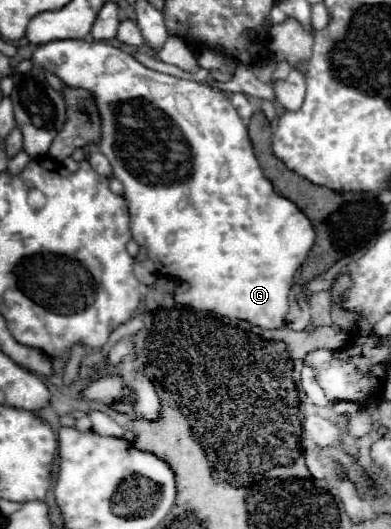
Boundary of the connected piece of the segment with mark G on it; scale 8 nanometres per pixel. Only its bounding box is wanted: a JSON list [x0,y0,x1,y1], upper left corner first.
[31,39,315,329]

